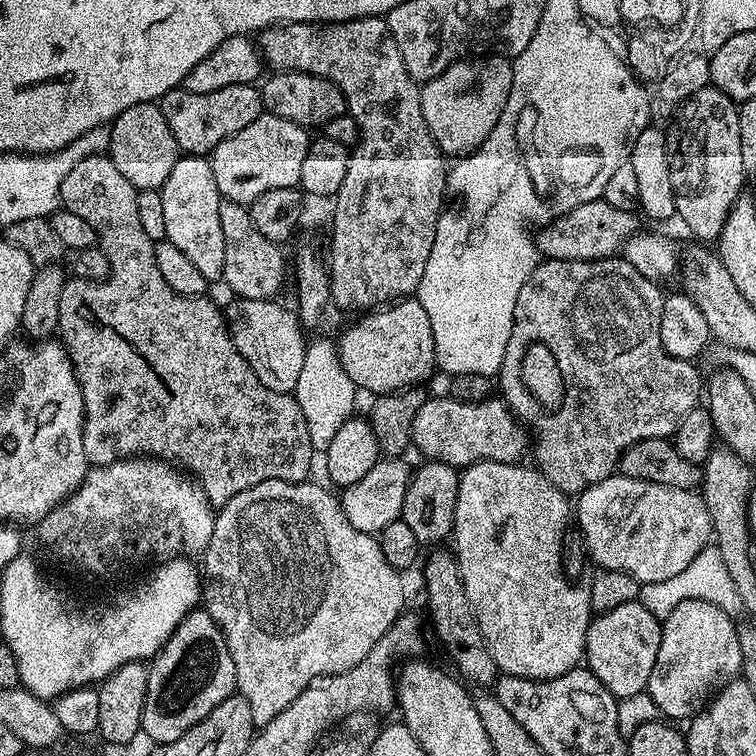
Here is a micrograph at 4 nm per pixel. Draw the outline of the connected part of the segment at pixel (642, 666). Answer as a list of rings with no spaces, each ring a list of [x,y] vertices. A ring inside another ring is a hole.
[[[636,600],[599,613],[589,623],[586,634],[584,655],[588,671],[595,674],[598,682],[602,682],[614,697],[636,696],[639,692],[641,695],[647,689],[658,656],[661,627],[661,617],[650,614],[650,610]]]

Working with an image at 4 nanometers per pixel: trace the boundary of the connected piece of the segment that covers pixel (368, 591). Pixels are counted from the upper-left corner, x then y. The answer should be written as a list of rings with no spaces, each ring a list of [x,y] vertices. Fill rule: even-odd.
[[[267,480],[258,486],[250,486],[250,490],[234,494],[234,498],[230,498],[230,502],[226,502],[215,513],[214,530],[210,534],[208,547],[202,553],[202,608],[224,632],[230,658],[234,658],[236,692],[244,696],[246,702],[250,702],[250,714],[254,714],[254,722],[258,726],[266,725],[270,718],[282,714],[282,710],[286,710],[286,706],[290,706],[290,702],[294,702],[294,698],[306,690],[315,676],[333,676],[336,672],[345,672],[358,666],[358,662],[370,654],[378,638],[386,634],[386,630],[398,619],[405,607],[401,573],[386,560],[379,539],[371,532],[354,530],[340,508],[339,499],[335,495],[331,496],[322,485],[312,483],[291,484],[285,480]]]

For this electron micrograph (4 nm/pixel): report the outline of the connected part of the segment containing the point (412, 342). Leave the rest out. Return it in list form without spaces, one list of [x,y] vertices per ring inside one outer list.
[[[419,299],[397,300],[353,320],[356,321],[338,336],[338,347],[342,366],[356,383],[357,389],[364,391],[365,388],[366,391],[372,392],[371,394],[396,394],[405,388],[423,385],[423,380],[434,372],[434,330],[430,330],[430,318],[426,318],[426,310],[422,310]]]

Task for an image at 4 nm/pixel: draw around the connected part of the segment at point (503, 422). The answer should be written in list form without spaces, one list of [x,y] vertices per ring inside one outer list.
[[[445,394],[437,400],[425,399],[418,414],[414,414],[412,444],[424,455],[425,461],[437,460],[463,470],[479,460],[503,464],[523,461],[524,451],[530,448],[530,436],[503,399],[489,398],[475,404]]]

